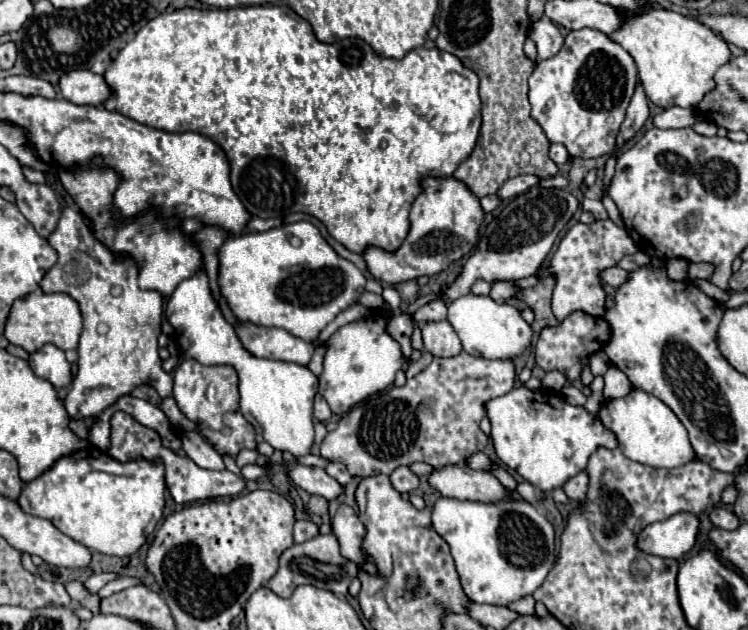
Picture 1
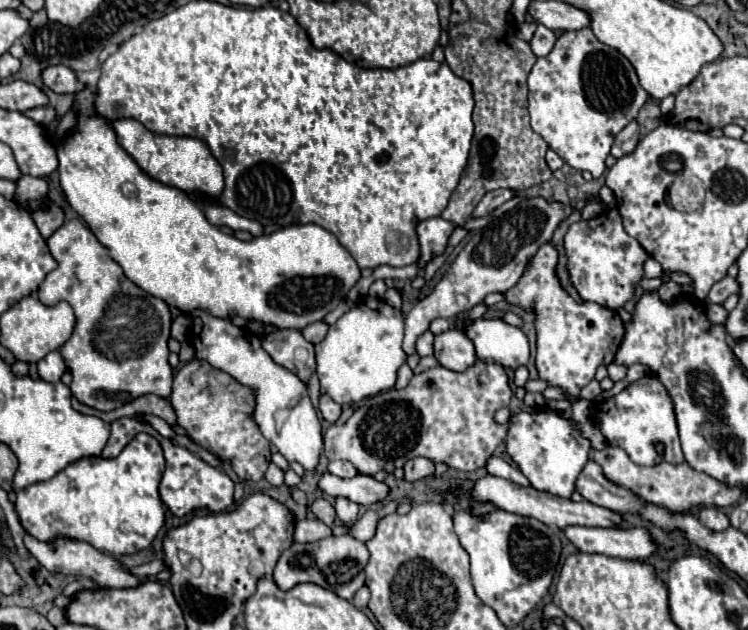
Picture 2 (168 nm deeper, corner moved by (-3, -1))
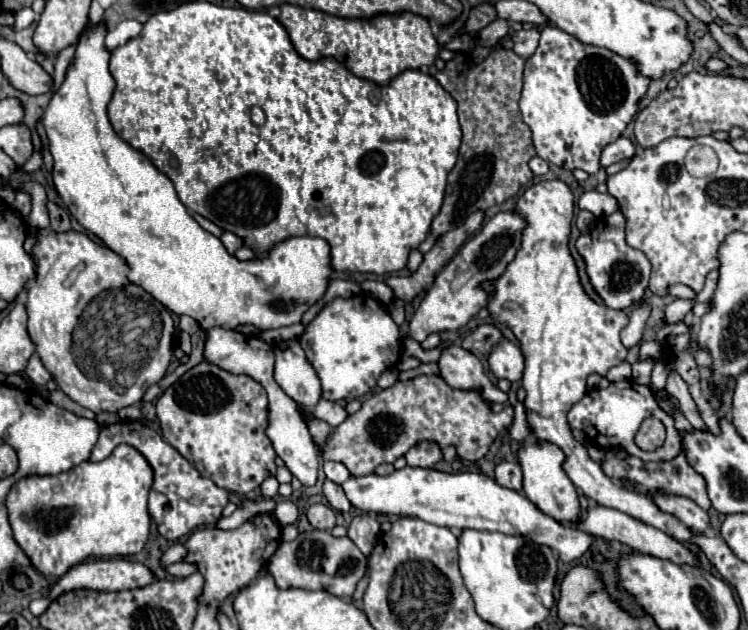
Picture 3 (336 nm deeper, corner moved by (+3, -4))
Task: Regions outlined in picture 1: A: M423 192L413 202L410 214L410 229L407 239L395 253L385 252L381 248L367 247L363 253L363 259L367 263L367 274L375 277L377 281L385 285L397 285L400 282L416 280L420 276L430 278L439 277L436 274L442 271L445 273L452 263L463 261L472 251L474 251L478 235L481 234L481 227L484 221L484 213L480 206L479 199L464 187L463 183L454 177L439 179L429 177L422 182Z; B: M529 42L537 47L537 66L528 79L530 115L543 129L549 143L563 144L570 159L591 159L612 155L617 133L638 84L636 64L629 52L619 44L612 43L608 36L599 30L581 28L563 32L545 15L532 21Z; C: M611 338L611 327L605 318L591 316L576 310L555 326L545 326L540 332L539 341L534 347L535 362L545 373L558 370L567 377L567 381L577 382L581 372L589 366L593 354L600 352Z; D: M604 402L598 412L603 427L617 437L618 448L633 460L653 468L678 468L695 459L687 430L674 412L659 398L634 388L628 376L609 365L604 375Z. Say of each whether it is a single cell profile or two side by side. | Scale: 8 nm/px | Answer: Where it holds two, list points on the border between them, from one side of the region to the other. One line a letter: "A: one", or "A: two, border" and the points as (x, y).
A: one
B: two, border (565, 32), (562, 46), (553, 55), (537, 61)
C: one
D: two, border (633, 386), (625, 395), (604, 401)

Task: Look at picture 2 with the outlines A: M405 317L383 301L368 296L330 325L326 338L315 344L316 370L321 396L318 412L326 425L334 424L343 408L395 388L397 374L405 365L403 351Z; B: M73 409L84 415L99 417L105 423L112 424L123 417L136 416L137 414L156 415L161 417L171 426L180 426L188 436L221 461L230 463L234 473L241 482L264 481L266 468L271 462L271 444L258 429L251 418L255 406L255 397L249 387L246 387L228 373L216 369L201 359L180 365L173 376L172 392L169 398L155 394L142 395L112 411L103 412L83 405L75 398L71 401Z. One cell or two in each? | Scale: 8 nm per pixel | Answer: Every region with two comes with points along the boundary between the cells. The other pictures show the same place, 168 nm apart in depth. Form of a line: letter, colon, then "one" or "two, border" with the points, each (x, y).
A: two, border (321, 394), (327, 394), (342, 408)
B: two, border (169, 398), (168, 400), (175, 413), (177, 425)

